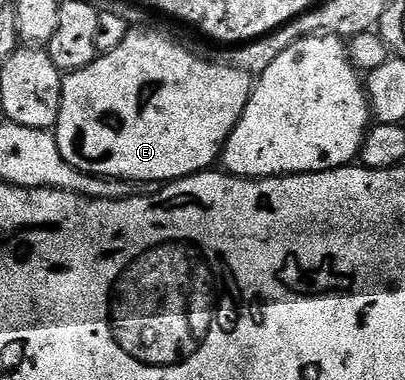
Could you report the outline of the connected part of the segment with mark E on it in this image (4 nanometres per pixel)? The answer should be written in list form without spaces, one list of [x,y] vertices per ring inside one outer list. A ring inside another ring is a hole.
[[[131,29],[111,52],[100,54],[85,69],[77,69],[63,75],[61,109],[59,110],[59,119],[53,128],[53,134],[61,149],[61,157],[65,157],[65,161],[69,161],[69,165],[87,171],[90,175],[102,175],[105,179],[153,181],[160,185],[166,185],[176,179],[198,175],[200,171],[206,171],[216,166],[217,160],[222,156],[227,138],[233,133],[237,121],[241,121],[241,117],[245,113],[245,105],[249,101],[252,90],[252,76],[246,75],[244,71],[233,69],[226,62],[210,63],[207,59],[198,59],[193,52],[186,51],[181,44],[174,43],[169,36],[162,35],[159,31],[135,31],[135,29]]]

